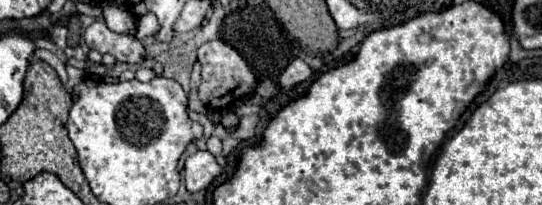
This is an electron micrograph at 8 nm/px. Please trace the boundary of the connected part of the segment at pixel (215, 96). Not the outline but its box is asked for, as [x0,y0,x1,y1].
[198,43,258,109]

